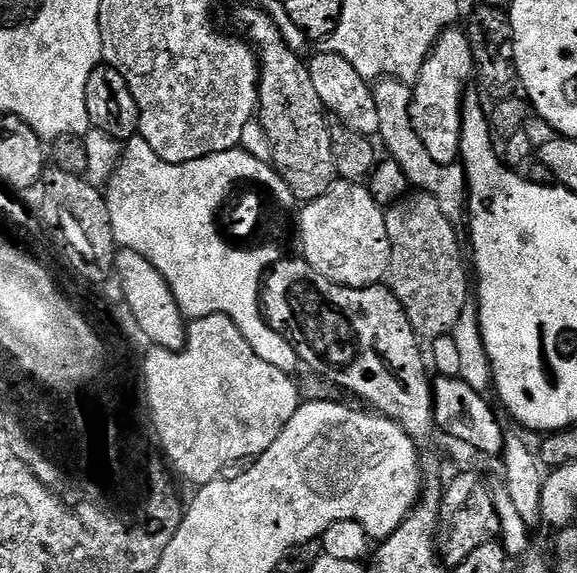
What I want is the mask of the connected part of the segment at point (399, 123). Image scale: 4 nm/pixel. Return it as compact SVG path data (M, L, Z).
M382 79L374 85L373 91L377 102L379 117L378 139L383 140L387 147L386 155L405 170L405 178L412 189L425 195L431 195L441 206L441 214L454 226L461 225L469 212L469 197L467 194L467 172L462 163L442 164L433 162L421 146L421 138L417 138L417 130L411 125L411 89L412 85L400 80Z

